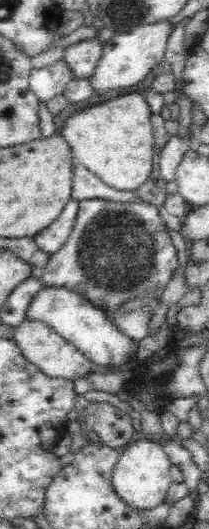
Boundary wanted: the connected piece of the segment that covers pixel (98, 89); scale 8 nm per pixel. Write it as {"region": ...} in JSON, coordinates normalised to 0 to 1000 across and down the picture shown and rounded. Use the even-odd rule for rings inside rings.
{"region":[[[813,34],[751,43],[660,47],[617,59],[526,60],[517,76],[488,85],[488,102],[455,134],[426,146],[445,172],[474,178],[512,178],[531,168],[598,174],[617,164],[684,153],[751,119],[785,121],[794,78],[828,53]]]}

